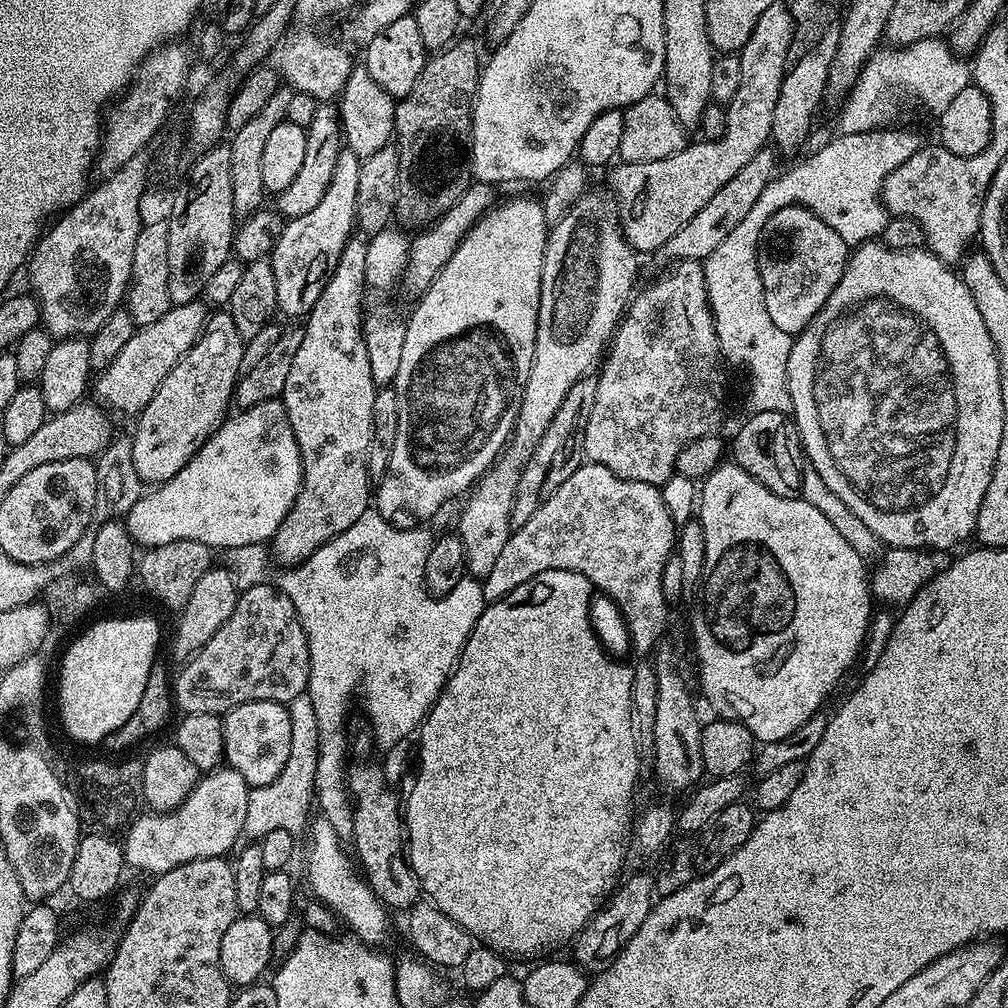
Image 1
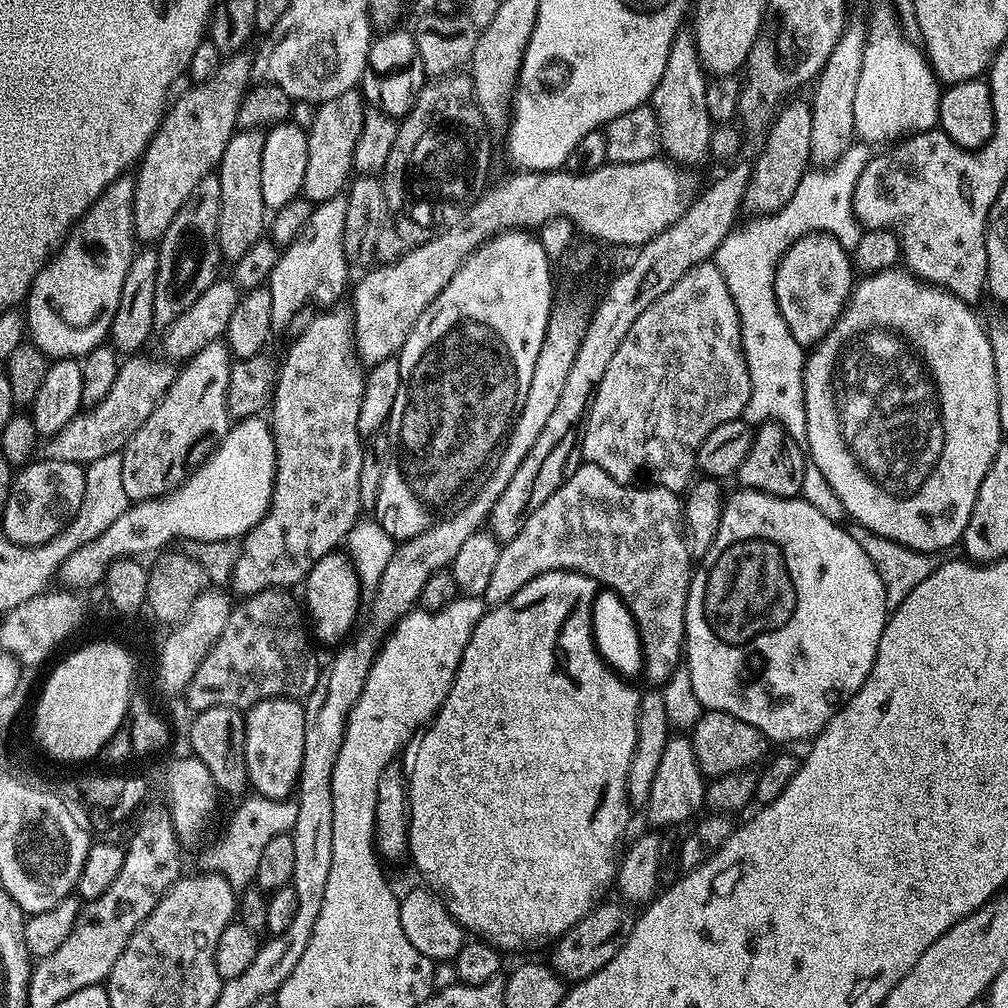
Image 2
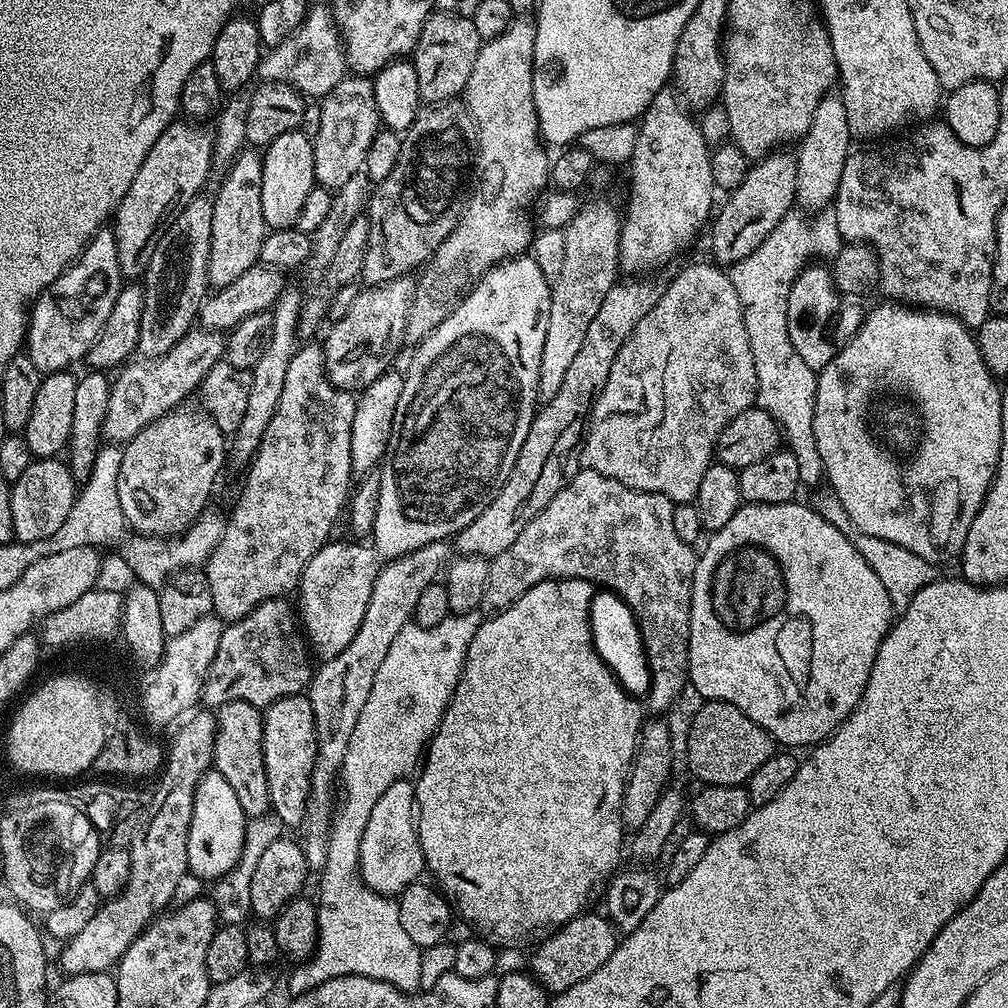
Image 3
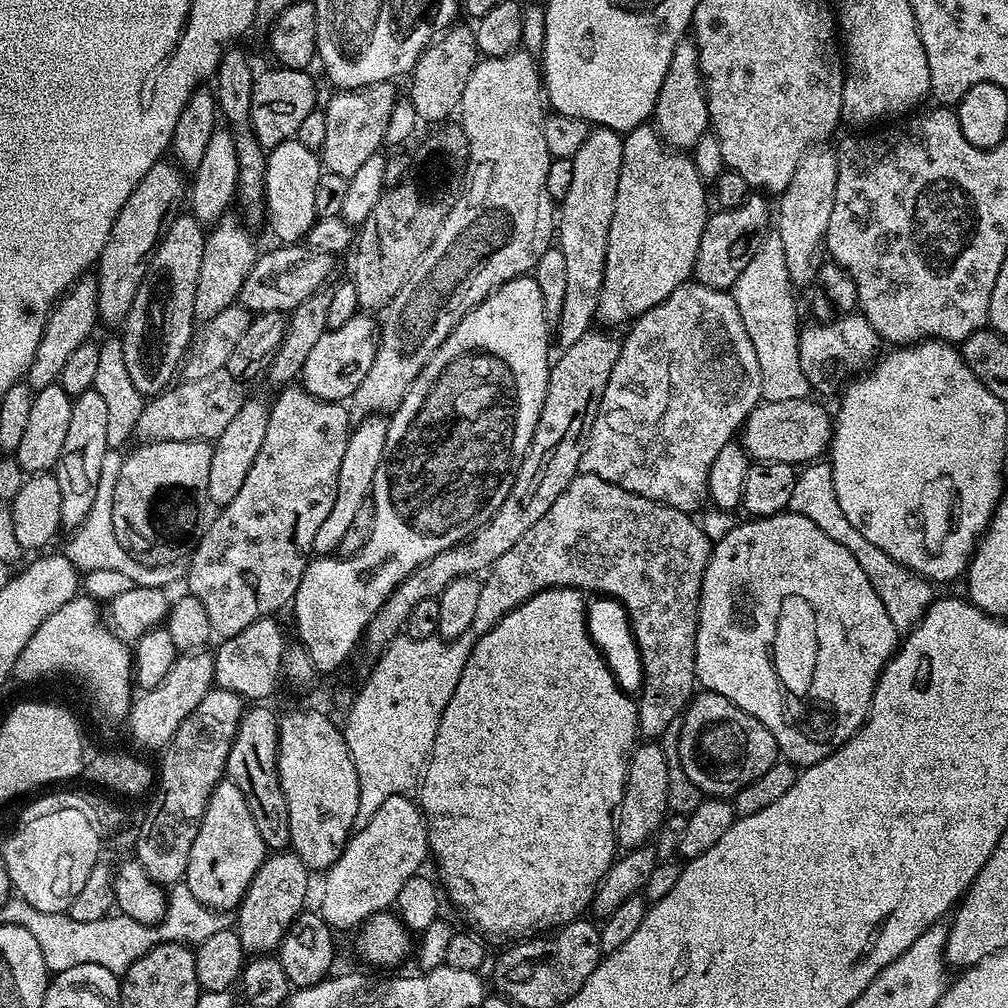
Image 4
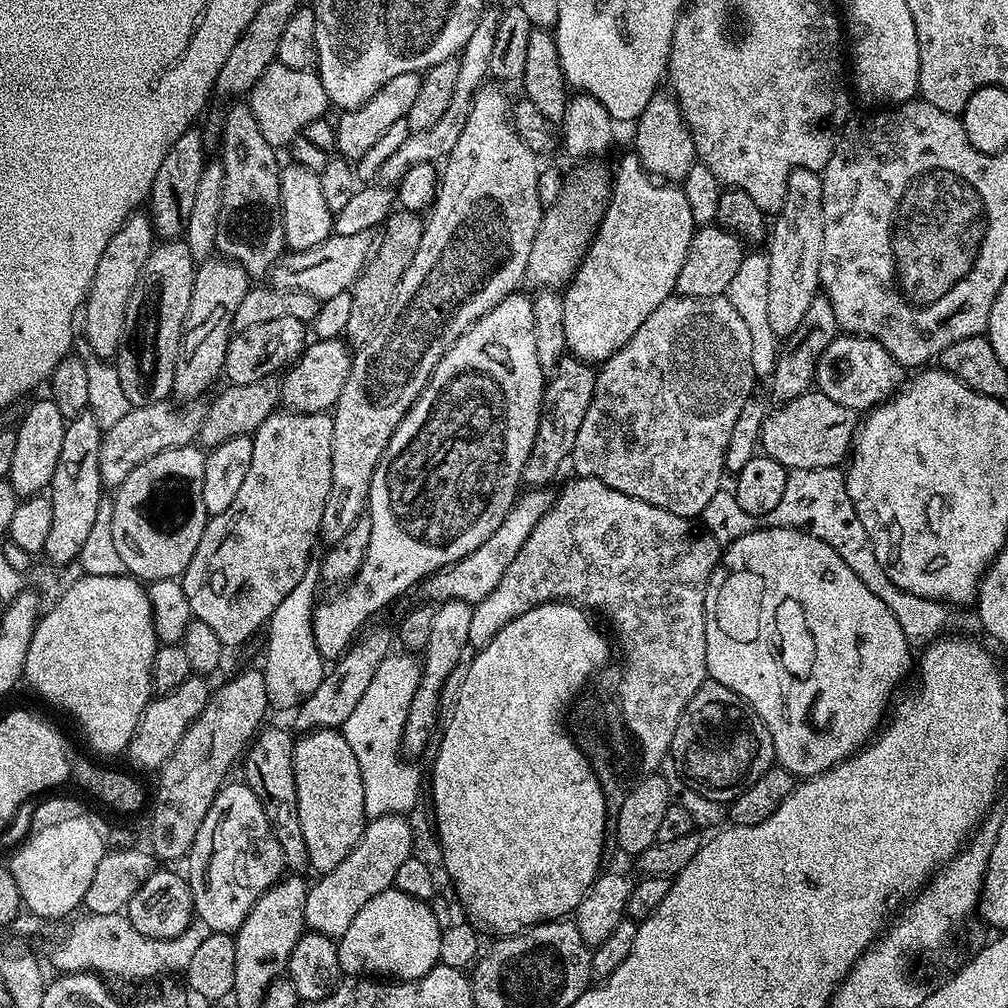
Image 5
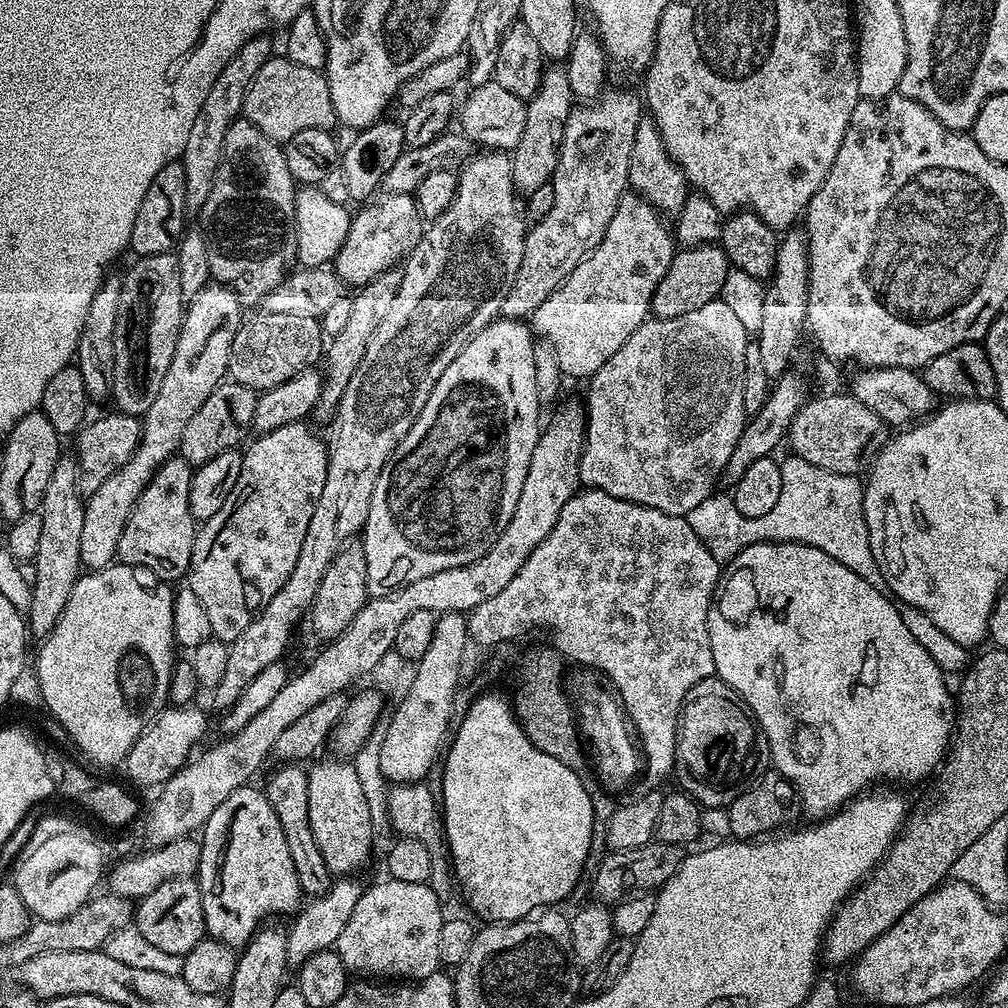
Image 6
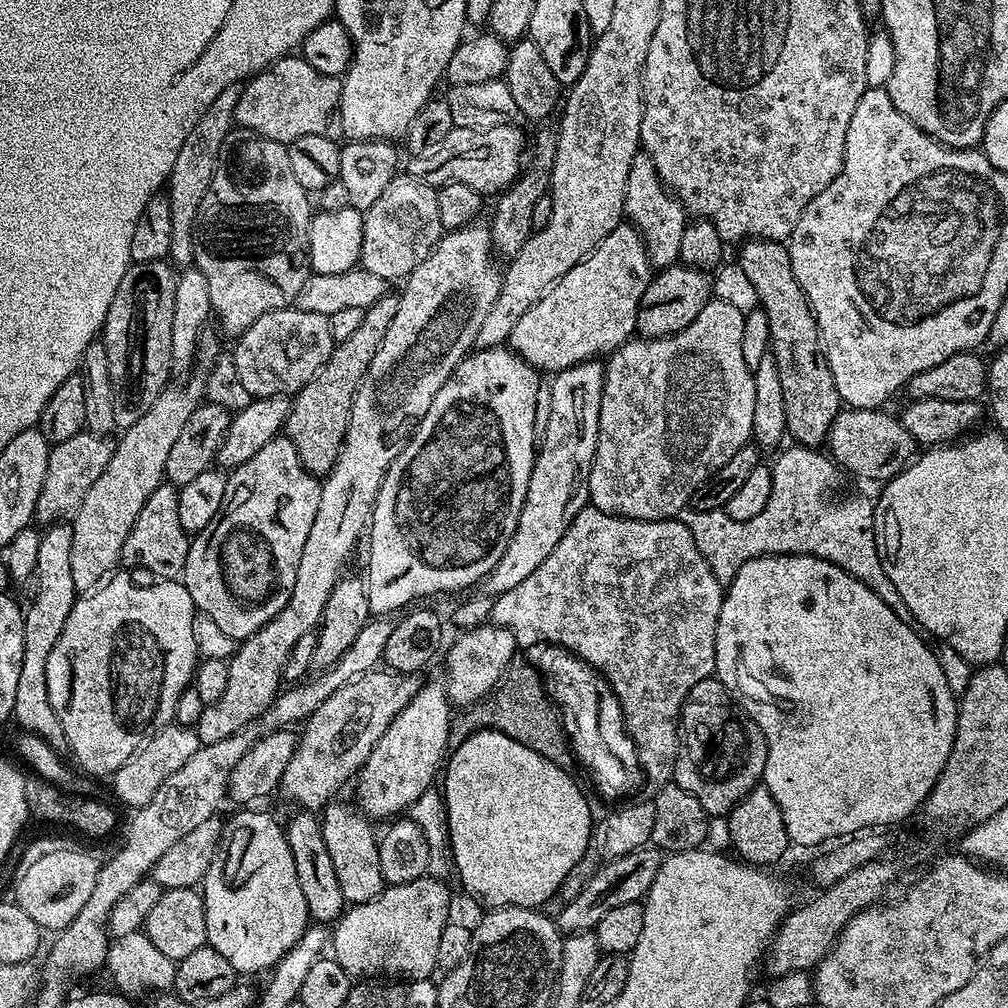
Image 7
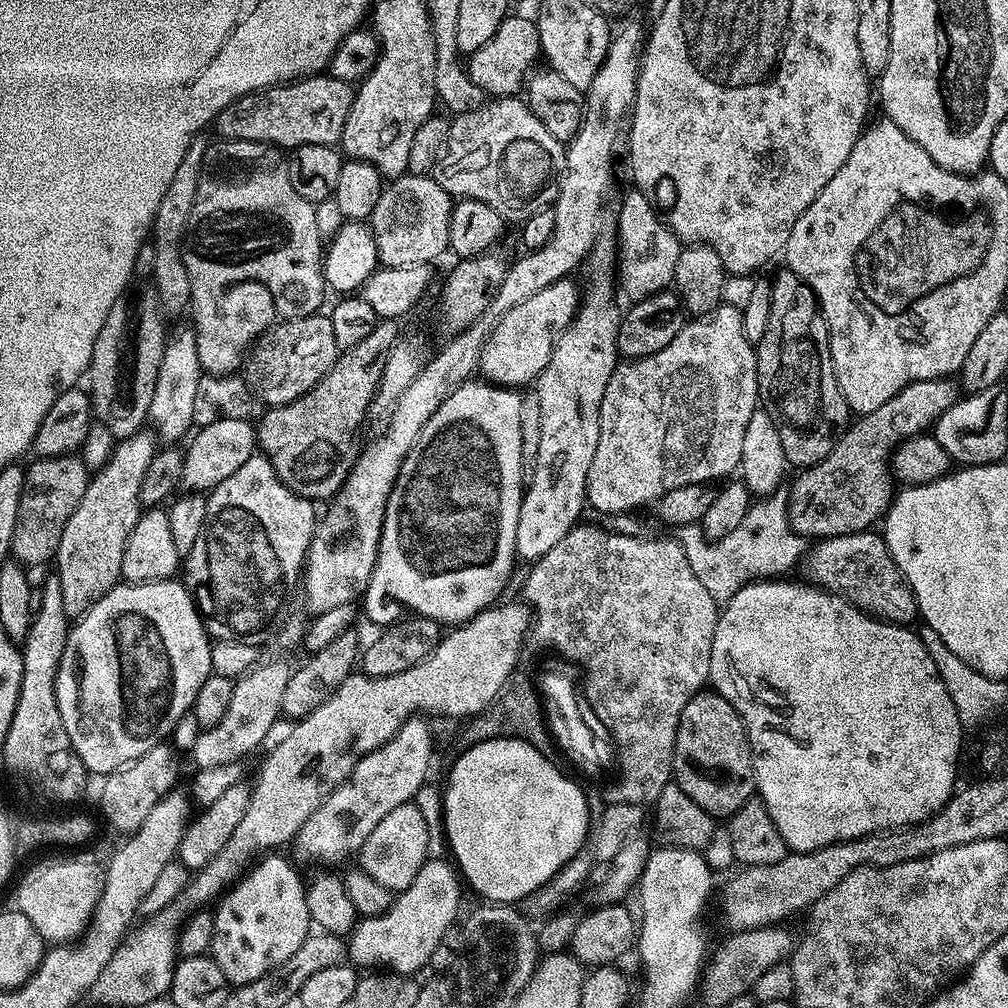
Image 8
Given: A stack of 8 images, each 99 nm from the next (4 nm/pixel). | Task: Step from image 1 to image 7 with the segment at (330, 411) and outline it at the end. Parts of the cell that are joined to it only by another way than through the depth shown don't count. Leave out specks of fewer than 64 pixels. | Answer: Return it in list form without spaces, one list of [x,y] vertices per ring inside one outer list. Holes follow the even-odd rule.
[[[284,434],[275,436],[270,442],[266,442],[266,446],[262,446],[262,450],[258,450],[258,454],[254,454],[254,458],[250,458],[250,462],[242,462],[242,466],[231,469],[226,486],[226,498],[222,498],[222,506],[218,510],[218,514],[214,514],[214,518],[210,522],[210,526],[206,526],[206,530],[195,533],[191,537],[182,582],[186,586],[190,598],[196,604],[197,613],[209,616],[211,620],[218,622],[218,630],[222,630],[222,634],[226,634],[231,640],[237,642],[247,640],[259,628],[266,626],[266,622],[273,620],[282,610],[282,606],[286,606],[286,602],[294,590],[294,578],[298,578],[298,558],[302,558],[302,546],[306,546],[310,526],[314,526],[314,514],[318,514],[320,485],[321,481],[317,477],[311,476],[300,465],[298,450],[294,450],[294,442],[290,442],[287,435]]]

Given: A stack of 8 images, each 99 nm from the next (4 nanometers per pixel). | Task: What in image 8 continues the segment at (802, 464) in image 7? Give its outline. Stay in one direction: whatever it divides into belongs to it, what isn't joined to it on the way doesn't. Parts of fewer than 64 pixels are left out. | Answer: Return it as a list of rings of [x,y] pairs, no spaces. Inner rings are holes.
[[[784,490],[757,499],[746,518],[742,518],[742,523],[730,530],[730,534],[713,538],[700,524],[677,524],[674,539],[686,550],[686,560],[702,581],[702,586],[710,590],[710,598],[714,598],[720,606],[727,604],[738,590],[742,590],[742,586],[753,580],[780,578],[791,573],[788,571],[806,556],[806,540],[792,529],[788,517],[788,492]]]

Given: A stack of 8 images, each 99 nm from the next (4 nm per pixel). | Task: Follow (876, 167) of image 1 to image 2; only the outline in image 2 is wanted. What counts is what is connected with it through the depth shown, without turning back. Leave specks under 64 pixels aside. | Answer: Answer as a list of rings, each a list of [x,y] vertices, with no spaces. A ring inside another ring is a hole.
[[[854,142],[846,154],[842,154],[842,158],[833,164],[816,166],[805,172],[802,182],[798,182],[798,190],[794,190],[794,198],[790,198],[786,206],[771,212],[769,216],[745,219],[733,228],[722,246],[718,246],[714,257],[722,278],[726,278],[726,290],[730,290],[730,298],[737,310],[740,348],[744,352],[752,387],[743,419],[752,426],[769,422],[780,424],[802,449],[808,446],[804,401],[806,348],[794,342],[794,334],[790,334],[790,326],[786,326],[786,318],[782,318],[782,310],[778,310],[774,294],[776,267],[782,254],[786,254],[794,241],[812,232],[830,234],[849,250],[858,246],[862,225],[852,209],[854,186],[858,186],[858,174],[862,174],[869,158],[869,145]]]

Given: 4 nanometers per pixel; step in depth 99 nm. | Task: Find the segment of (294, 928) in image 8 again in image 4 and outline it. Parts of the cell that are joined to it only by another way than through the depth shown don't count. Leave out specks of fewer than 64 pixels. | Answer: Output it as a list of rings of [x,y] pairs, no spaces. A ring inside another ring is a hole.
[[[230,779],[221,780],[210,794],[202,826],[198,826],[198,838],[194,838],[194,846],[190,846],[190,862],[183,878],[186,890],[208,908],[235,909],[246,894],[254,874],[258,874],[265,855],[262,834],[258,834],[254,814],[250,806],[246,806],[242,790],[238,790]]]

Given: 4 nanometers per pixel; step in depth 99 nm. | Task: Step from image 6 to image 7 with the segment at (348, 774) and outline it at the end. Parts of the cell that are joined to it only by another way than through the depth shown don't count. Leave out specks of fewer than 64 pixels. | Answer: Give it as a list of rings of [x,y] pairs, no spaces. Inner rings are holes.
[[[333,802],[323,809],[319,817],[320,829],[326,842],[326,850],[330,850],[330,858],[334,861],[334,874],[338,874],[338,886],[342,886],[345,901],[353,906],[377,899],[386,885],[382,874],[382,862],[378,862],[378,836],[377,833],[372,833],[373,825],[369,817],[351,803],[340,803]]]

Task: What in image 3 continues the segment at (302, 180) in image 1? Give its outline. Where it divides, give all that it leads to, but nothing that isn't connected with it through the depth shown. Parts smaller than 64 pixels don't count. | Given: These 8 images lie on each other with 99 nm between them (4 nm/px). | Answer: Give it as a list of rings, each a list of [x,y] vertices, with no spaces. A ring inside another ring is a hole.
[[[348,74],[319,101],[320,121],[316,135],[311,137],[314,150],[314,174],[319,187],[337,190],[364,166],[366,150],[381,131],[378,102],[374,86],[364,74]]]

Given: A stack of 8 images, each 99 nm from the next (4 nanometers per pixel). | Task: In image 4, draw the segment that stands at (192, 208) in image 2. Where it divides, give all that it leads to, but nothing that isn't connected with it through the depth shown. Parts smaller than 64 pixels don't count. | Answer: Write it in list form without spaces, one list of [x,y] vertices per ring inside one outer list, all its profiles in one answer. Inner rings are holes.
[[[181,214],[164,230],[152,261],[148,264],[146,278],[134,294],[134,306],[122,323],[122,351],[125,355],[127,373],[134,386],[144,398],[159,396],[173,383],[172,375],[177,375],[182,361],[194,339],[194,325],[197,323],[194,298],[198,290],[198,269],[202,266],[202,250],[206,235],[205,225],[199,224],[190,214]]]

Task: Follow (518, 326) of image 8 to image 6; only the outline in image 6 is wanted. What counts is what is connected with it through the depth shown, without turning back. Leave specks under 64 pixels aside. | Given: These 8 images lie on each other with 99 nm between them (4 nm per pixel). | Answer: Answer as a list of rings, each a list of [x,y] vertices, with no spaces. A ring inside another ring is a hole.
[[[625,194],[618,202],[618,210],[614,210],[614,218],[610,218],[610,226],[606,226],[606,234],[599,246],[556,287],[554,294],[550,294],[538,310],[534,310],[530,327],[539,339],[548,340],[550,346],[554,346],[565,377],[591,378],[614,358],[614,354],[618,354],[618,350],[622,350],[626,338],[649,319],[654,290],[658,290],[658,282],[666,278],[666,270],[670,270],[670,262],[678,251],[673,229],[660,220],[663,220],[661,213],[652,204],[647,204],[642,196]]]

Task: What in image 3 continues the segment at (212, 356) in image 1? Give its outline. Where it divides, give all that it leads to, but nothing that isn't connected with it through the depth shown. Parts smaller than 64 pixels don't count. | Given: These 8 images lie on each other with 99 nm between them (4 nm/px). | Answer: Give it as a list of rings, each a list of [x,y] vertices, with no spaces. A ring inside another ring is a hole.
[[[181,406],[173,408],[171,412],[167,412],[165,416],[159,416],[154,422],[150,422],[150,426],[146,426],[142,430],[138,430],[138,434],[134,434],[134,438],[123,445],[124,453],[122,454],[122,466],[118,469],[118,502],[122,506],[122,514],[124,515],[127,527],[132,528],[133,533],[139,534],[144,538],[179,538],[187,532],[188,528],[199,516],[201,516],[209,507],[208,499],[212,496],[212,491],[216,488],[216,479],[220,476],[220,467],[224,464],[224,456],[226,460],[226,433],[221,430],[214,422],[214,418],[204,411],[203,407],[188,408],[189,406]]]

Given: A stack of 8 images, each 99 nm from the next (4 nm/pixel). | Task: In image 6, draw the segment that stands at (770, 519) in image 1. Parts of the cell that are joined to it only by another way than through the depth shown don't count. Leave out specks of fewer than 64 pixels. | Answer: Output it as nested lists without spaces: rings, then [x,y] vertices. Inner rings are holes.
[[[766,542],[765,544],[746,546],[746,550],[742,550],[733,560],[729,560],[723,565],[720,581],[716,584],[716,589],[712,595],[712,605],[708,611],[708,633],[710,634],[710,650],[714,650],[716,675],[720,679],[725,680],[740,695],[740,699],[746,705],[748,711],[756,717],[756,722],[759,724],[761,733],[766,741],[766,752],[770,760],[772,756],[771,767],[779,772],[785,780],[789,780],[792,783],[799,803],[804,803],[805,810],[812,815],[812,818],[823,818],[832,815],[836,809],[844,807],[849,800],[854,800],[857,796],[867,793],[873,786],[879,785],[876,784],[879,780],[916,780],[934,769],[939,760],[941,763],[945,759],[946,753],[950,748],[950,741],[954,736],[954,696],[953,693],[952,696],[948,693],[948,684],[944,681],[947,680],[945,673],[941,672],[940,667],[934,662],[934,658],[930,658],[930,654],[926,654],[926,650],[922,650],[921,644],[910,635],[910,630],[906,630],[906,625],[902,623],[902,614],[896,609],[895,603],[889,597],[882,595],[878,590],[874,590],[874,586],[870,586],[870,582],[866,582],[866,578],[858,578],[858,574],[854,574],[854,570],[850,570],[846,566],[842,566],[842,562],[830,558],[830,554],[822,554],[822,550],[818,550],[814,546],[806,546],[805,544],[775,544],[774,542]]]

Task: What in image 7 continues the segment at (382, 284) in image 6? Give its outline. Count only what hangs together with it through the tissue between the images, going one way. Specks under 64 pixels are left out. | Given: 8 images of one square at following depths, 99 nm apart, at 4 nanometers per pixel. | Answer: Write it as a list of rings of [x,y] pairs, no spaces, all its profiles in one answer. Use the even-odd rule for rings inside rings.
[[[389,294],[364,309],[362,326],[358,326],[358,330],[354,330],[350,338],[333,347],[328,361],[292,400],[292,409],[284,424],[284,432],[288,440],[294,442],[294,450],[298,450],[300,465],[311,476],[323,478],[336,465],[350,422],[352,399],[370,366],[370,358],[374,358],[382,338],[386,338],[386,330],[390,330],[390,322],[394,322],[394,314],[398,314],[399,301],[399,295]]]

